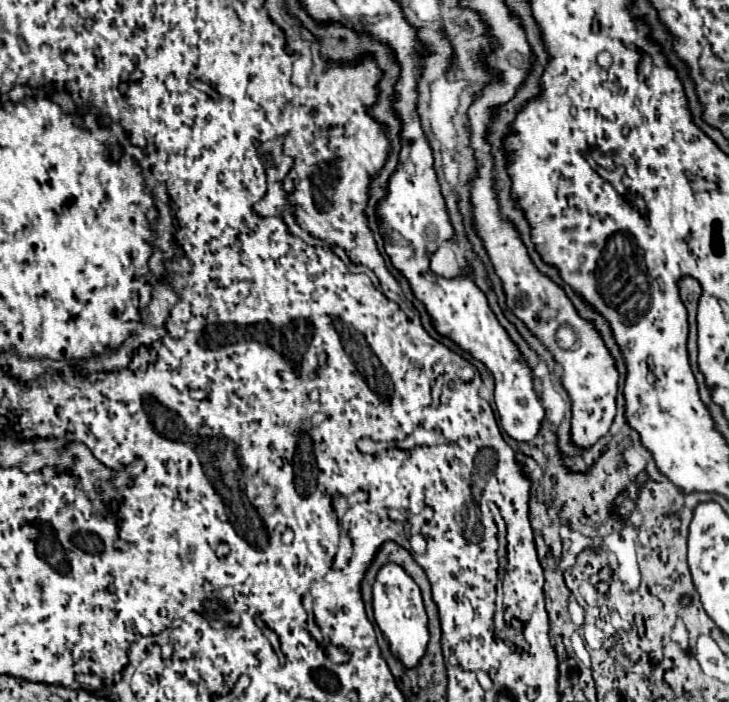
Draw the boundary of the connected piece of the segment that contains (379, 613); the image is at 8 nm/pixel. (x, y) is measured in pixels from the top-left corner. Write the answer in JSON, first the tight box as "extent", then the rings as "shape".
{"extent":[373,564,429,668],"shape":[[[385,564],[377,572],[377,578],[373,584],[373,610],[375,610],[375,622],[381,628],[381,632],[387,636],[391,652],[407,668],[417,666],[419,660],[423,658],[427,642],[429,642],[427,614],[423,608],[419,586],[413,582],[413,578],[401,566]]]}

